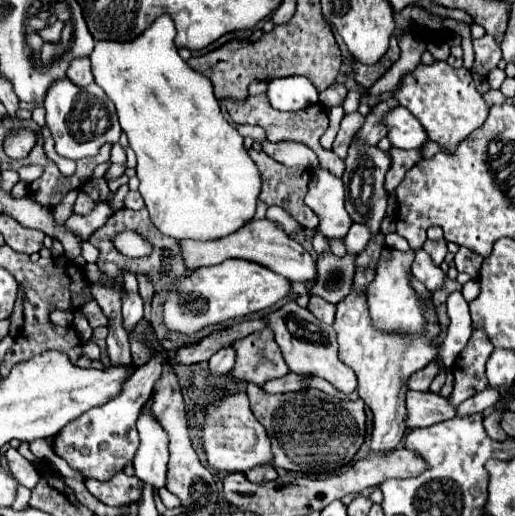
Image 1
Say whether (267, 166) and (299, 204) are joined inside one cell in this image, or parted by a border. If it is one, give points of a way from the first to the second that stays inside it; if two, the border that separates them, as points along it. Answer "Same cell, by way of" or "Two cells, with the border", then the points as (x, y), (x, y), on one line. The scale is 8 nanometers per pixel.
Same cell, by way of (295, 199)

